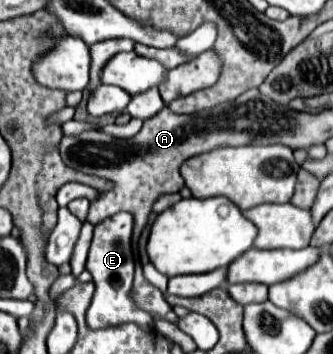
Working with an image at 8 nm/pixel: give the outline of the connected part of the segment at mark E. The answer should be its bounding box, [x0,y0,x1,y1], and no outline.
[87,212,153,330]

